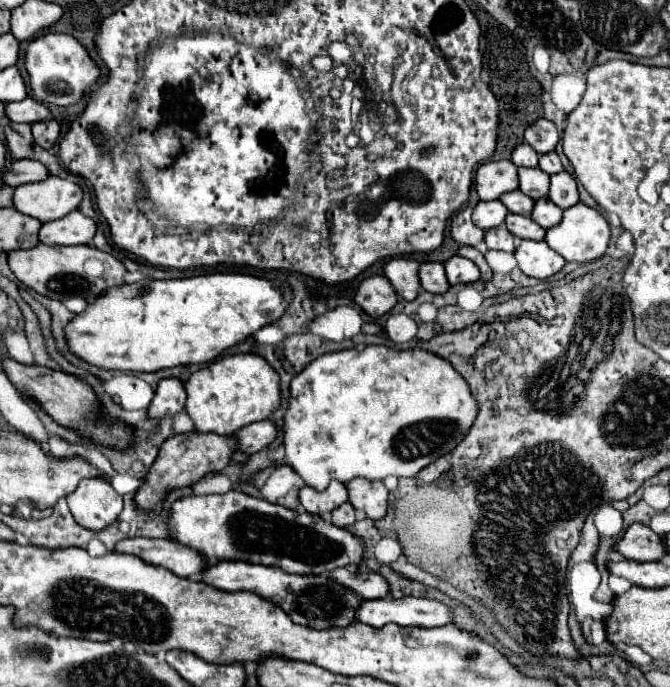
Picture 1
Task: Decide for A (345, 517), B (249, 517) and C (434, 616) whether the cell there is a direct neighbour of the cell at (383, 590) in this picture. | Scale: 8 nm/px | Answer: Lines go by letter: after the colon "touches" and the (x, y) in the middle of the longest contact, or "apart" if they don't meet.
A: apart
B: touches (336, 569)
C: touches (377, 598)

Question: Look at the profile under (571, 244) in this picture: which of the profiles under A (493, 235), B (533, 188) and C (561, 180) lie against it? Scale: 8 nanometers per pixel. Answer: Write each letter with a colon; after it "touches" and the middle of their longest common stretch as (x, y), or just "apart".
A: apart
B: apart
C: touches (571, 206)

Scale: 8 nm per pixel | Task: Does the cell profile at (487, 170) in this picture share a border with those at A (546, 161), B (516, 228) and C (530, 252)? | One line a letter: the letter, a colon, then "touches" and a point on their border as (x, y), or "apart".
A: apart
B: apart
C: apart

